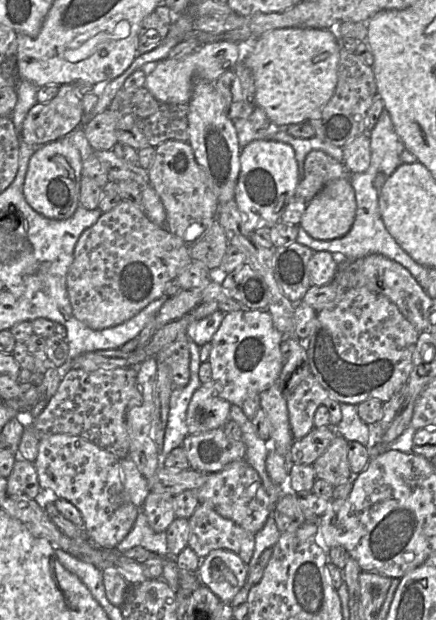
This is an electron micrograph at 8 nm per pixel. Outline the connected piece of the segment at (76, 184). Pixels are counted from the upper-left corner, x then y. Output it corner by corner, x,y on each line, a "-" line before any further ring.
72,132
41,146
29,159
23,183
23,195
30,207
42,216
65,220
79,206
82,159

